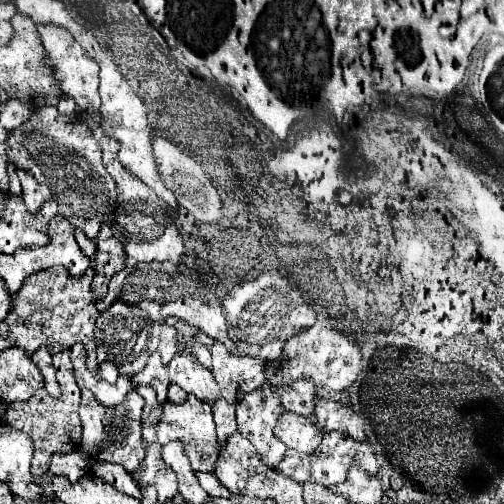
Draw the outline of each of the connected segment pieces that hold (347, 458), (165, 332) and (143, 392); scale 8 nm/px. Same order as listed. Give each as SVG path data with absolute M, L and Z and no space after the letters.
M329 431L325 433L323 437L323 445L319 445L319 449L315 449L313 453L305 455L305 453L297 453L295 449L289 449L285 453L285 459L275 467L279 473L295 479L297 483L305 483L309 479L321 483L321 485L337 485L337 483L343 483L345 481L345 475L353 463L353 459L359 459L361 465L369 471L369 475L377 475L379 473L379 461L377 461L377 453L375 453L375 447L373 443L369 443L367 439L365 441L355 441L351 439L349 435L345 433L337 433L337 431Z
M167 321L151 327L153 331L153 351L161 353L161 359L169 363L177 351L177 331Z
M137 385L137 393L145 399L145 409L143 411L145 411L145 415L148 415L143 420L143 426L156 426L161 418L163 403L157 401L157 393L147 385Z

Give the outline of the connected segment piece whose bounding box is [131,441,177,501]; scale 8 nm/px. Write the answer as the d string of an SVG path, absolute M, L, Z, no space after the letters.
M151 441L149 445L149 451L147 451L147 457L141 461L139 469L133 475L135 483L139 487L145 487L145 485L155 485L159 489L159 497L161 501L167 501L171 497L177 495L177 481L173 481L173 469L169 469L163 459L161 459L161 451L159 451L159 443Z

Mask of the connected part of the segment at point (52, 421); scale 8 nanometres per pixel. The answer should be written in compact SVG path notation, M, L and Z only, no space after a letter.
M61 351L53 355L53 365L59 369L59 385L61 397L53 399L45 389L37 389L29 401L17 401L7 407L5 421L19 431L25 431L35 445L35 459L31 462L31 474L39 478L48 472L53 453L71 453L81 445L81 421L79 421L79 389L73 377L73 365L69 361L69 351Z

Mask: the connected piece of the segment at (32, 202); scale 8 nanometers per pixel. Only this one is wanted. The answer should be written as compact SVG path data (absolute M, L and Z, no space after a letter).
M17 171L23 185L23 201L29 213L37 213L45 201L51 199L51 189L43 183L37 183L35 177L27 171Z

